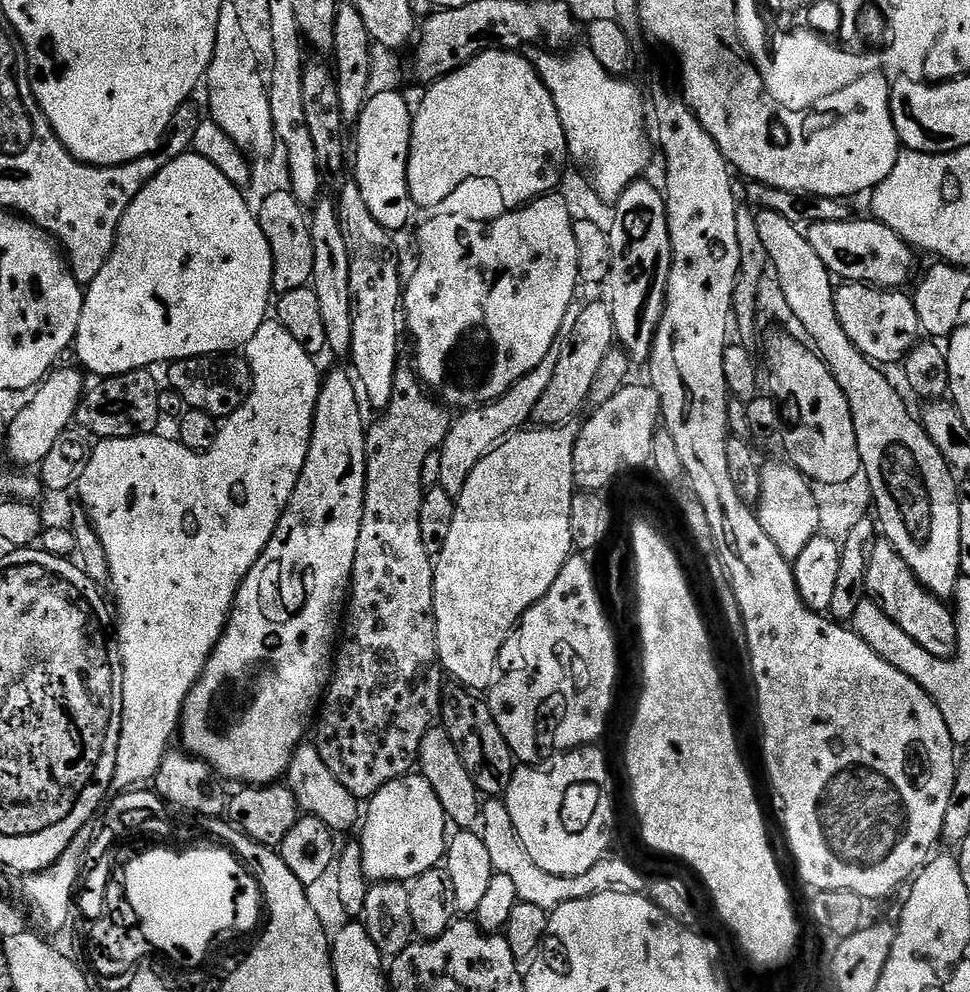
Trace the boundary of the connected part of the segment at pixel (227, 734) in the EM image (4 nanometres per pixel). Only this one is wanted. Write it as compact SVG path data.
M347 371L345 372L332 372L329 376L327 373L323 377L318 402L316 403L316 413L312 419L310 446L306 454L306 462L302 466L302 474L294 486L294 494L290 498L290 502L286 506L286 510L282 514L266 550L258 558L258 562L254 562L250 574L246 574L246 578L241 582L224 633L220 635L220 641L214 646L198 682L190 690L184 708L180 711L178 740L184 743L181 744L183 751L190 756L205 760L215 770L217 776L225 781L241 780L239 783L244 786L267 786L277 783L287 773L293 752L305 739L304 731L307 728L309 731L310 725L317 715L326 691L326 685L330 680L330 673L334 667L334 649L338 644L338 629L341 627L342 617L346 612L354 554L358 550L358 534L360 533L362 510L364 509L364 483L366 482L366 454L364 453L366 423L364 424L364 416L360 413L362 400L358 395L358 388L353 377Z

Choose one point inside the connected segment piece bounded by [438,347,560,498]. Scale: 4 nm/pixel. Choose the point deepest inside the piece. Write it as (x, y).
(478, 431)

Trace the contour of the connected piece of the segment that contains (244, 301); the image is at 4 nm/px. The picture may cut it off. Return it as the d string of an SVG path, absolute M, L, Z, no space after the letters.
M189 150L178 158L165 162L162 170L158 170L158 174L154 174L154 178L148 180L148 185L137 194L134 202L130 202L130 206L118 226L114 250L110 254L106 266L102 266L98 278L94 278L94 282L87 285L82 314L78 318L74 353L76 352L77 358L80 359L79 367L85 373L93 372L96 378L126 374L139 368L151 369L152 364L164 366L174 360L232 354L243 349L250 342L250 338L254 338L254 334L258 334L258 326L262 326L265 320L269 319L268 303L272 304L273 300L272 255L270 246L266 242L266 234L262 234L258 216L251 212L250 206L244 201L243 191L233 186L230 178L226 178L226 174L222 174L222 170L218 170L218 166L206 162L206 158Z

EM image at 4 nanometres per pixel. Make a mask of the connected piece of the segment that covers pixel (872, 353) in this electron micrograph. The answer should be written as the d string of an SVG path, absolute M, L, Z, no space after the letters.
M844 282L836 288L836 309L838 322L842 322L842 330L846 330L846 338L850 338L866 359L877 366L903 362L918 343L918 310L907 291Z

